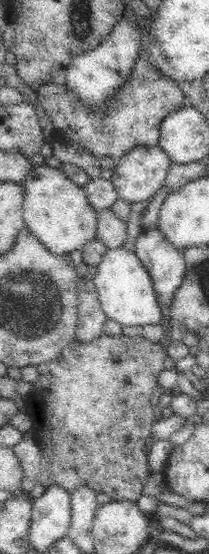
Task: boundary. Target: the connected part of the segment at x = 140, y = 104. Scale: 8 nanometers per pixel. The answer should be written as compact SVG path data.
M140 54L128 79L114 95L106 100L101 110L86 108L65 84L49 83L34 91L54 125L54 133L66 143L83 145L99 161L102 169L113 169L132 147L159 145L162 120L172 111L187 104L180 86L175 81L159 75Z

